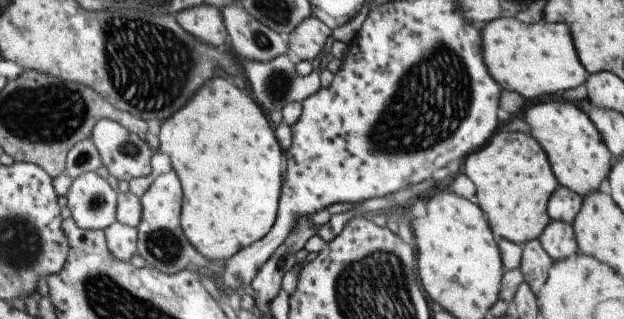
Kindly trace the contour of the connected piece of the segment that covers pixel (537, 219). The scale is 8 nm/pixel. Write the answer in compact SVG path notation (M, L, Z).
M499 132L493 140L468 156L465 174L478 188L478 204L485 212L496 238L506 238L515 244L540 239L552 222L549 202L560 186L553 172L549 154L530 133Z

